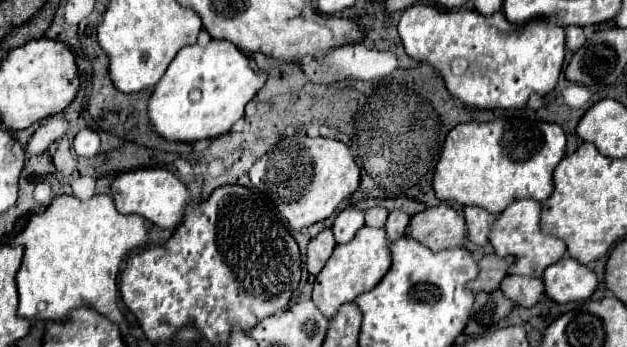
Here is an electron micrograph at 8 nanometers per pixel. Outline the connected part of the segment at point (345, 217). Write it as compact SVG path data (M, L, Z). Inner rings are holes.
M346 208L336 216L332 224L332 232L338 244L346 244L356 236L356 232L362 226L364 226L364 212L358 208Z

